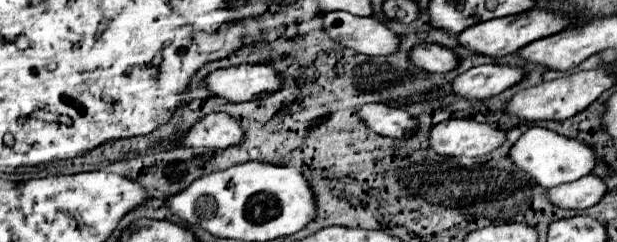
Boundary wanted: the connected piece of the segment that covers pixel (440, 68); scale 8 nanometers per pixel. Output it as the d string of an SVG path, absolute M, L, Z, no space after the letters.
M421 43L415 45L409 53L409 61L429 73L445 73L457 67L457 55L441 45L429 45Z

